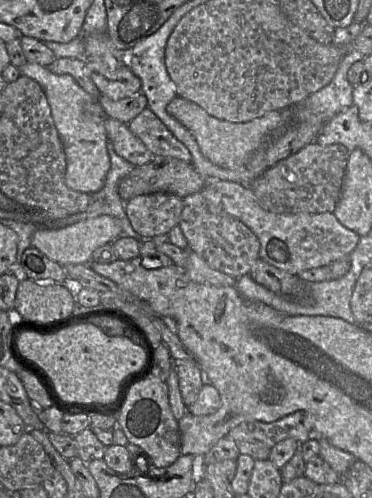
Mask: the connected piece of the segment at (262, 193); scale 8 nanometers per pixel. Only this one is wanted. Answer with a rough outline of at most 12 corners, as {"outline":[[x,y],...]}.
{"outline":[[314,141],[249,186],[273,213],[333,212],[350,153]]}

